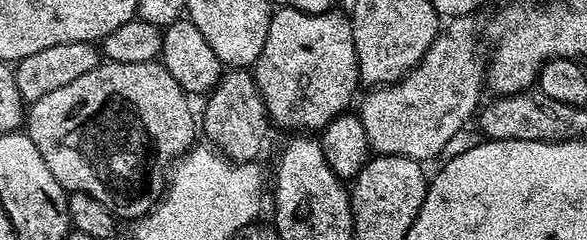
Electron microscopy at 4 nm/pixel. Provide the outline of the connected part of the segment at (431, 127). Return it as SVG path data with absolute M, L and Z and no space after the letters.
M473 17L453 19L447 25L450 27L447 30L445 27L439 33L438 39L431 44L426 55L400 81L365 91L367 94L362 98L362 107L357 107L356 113L362 121L364 136L368 138L368 144L375 155L404 156L423 164L429 163L429 158L437 159L444 144L456 132L466 128L475 117L483 101L482 90L484 91L488 66L484 61L483 51L482 54L478 51L478 42L474 39L474 21Z

